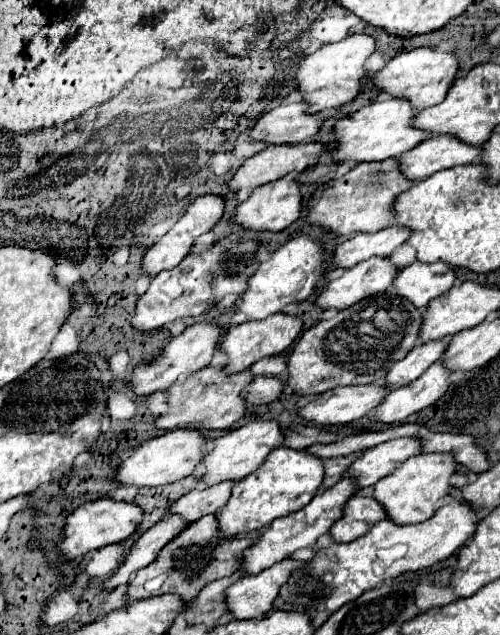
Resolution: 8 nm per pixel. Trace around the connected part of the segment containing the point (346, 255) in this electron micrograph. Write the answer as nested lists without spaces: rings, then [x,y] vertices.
[[[398,225],[386,227],[372,235],[358,233],[334,249],[332,263],[338,269],[350,269],[352,265],[370,257],[388,257],[398,245],[406,241],[406,237],[410,237],[410,229],[402,229]]]

